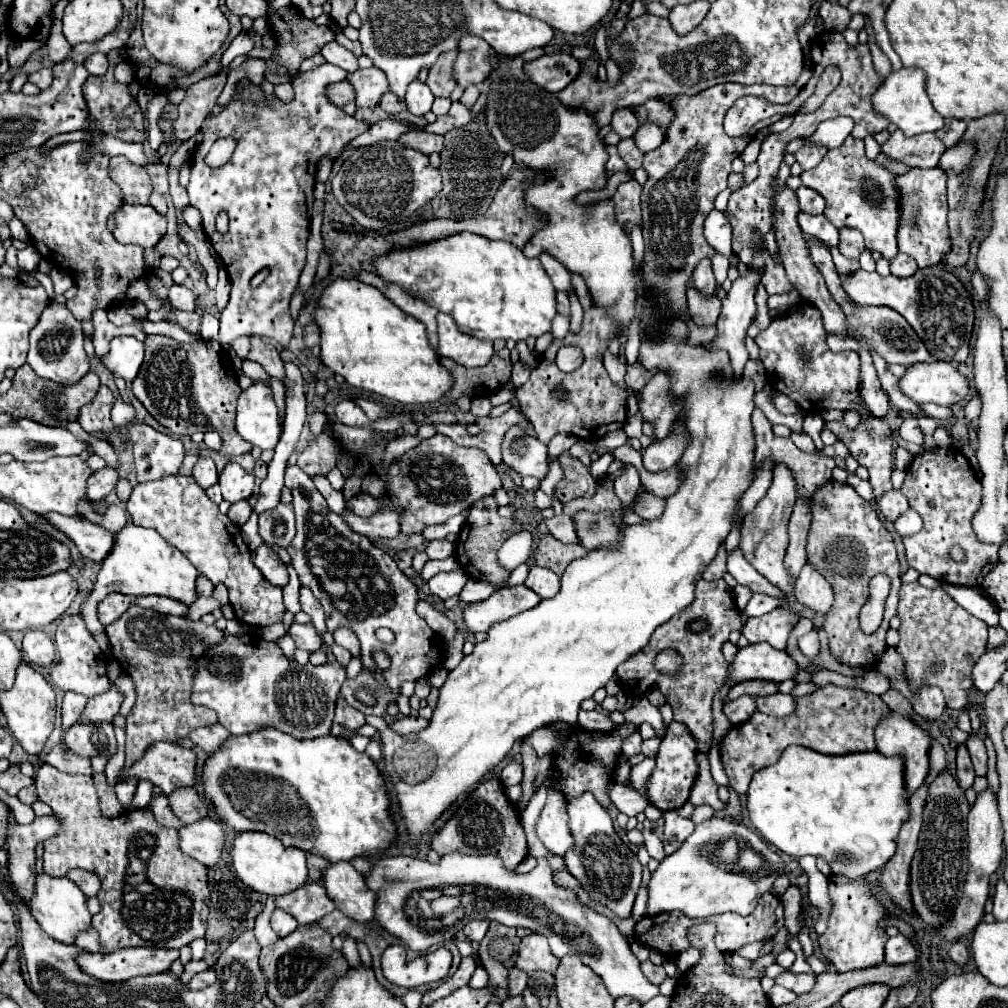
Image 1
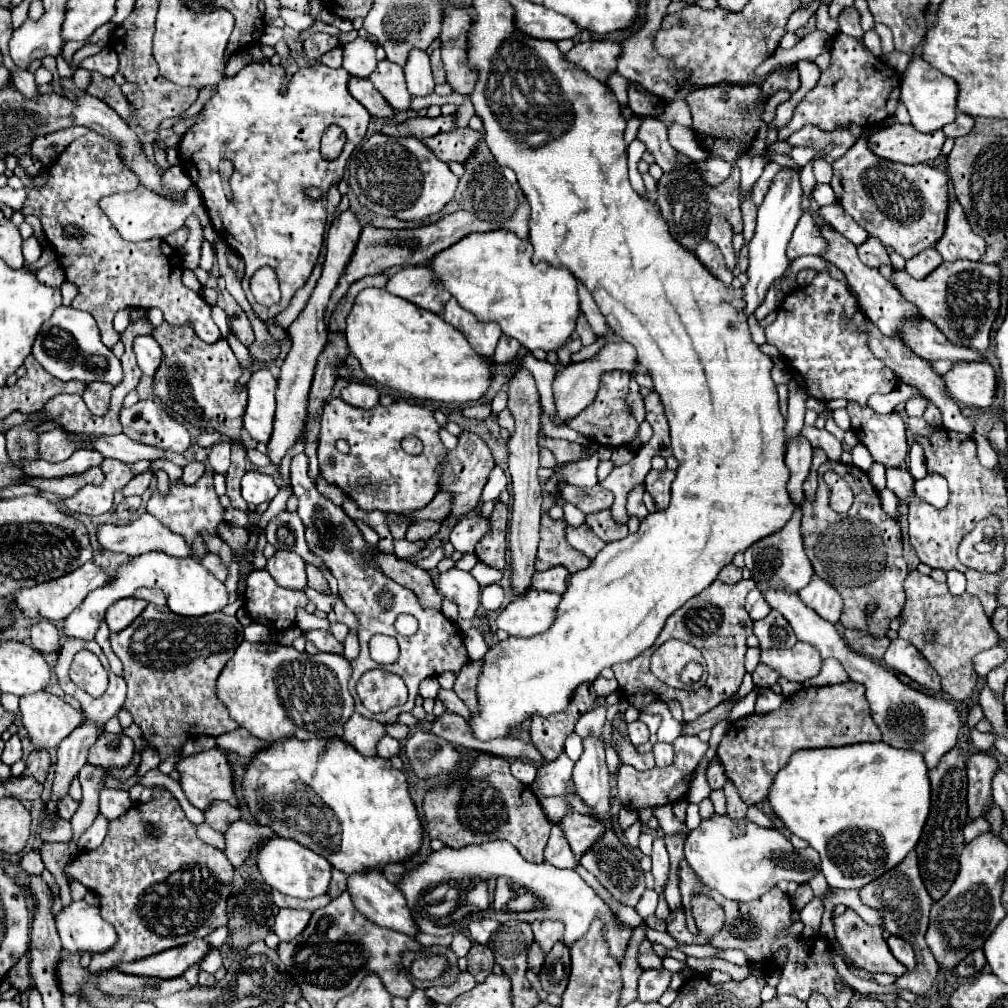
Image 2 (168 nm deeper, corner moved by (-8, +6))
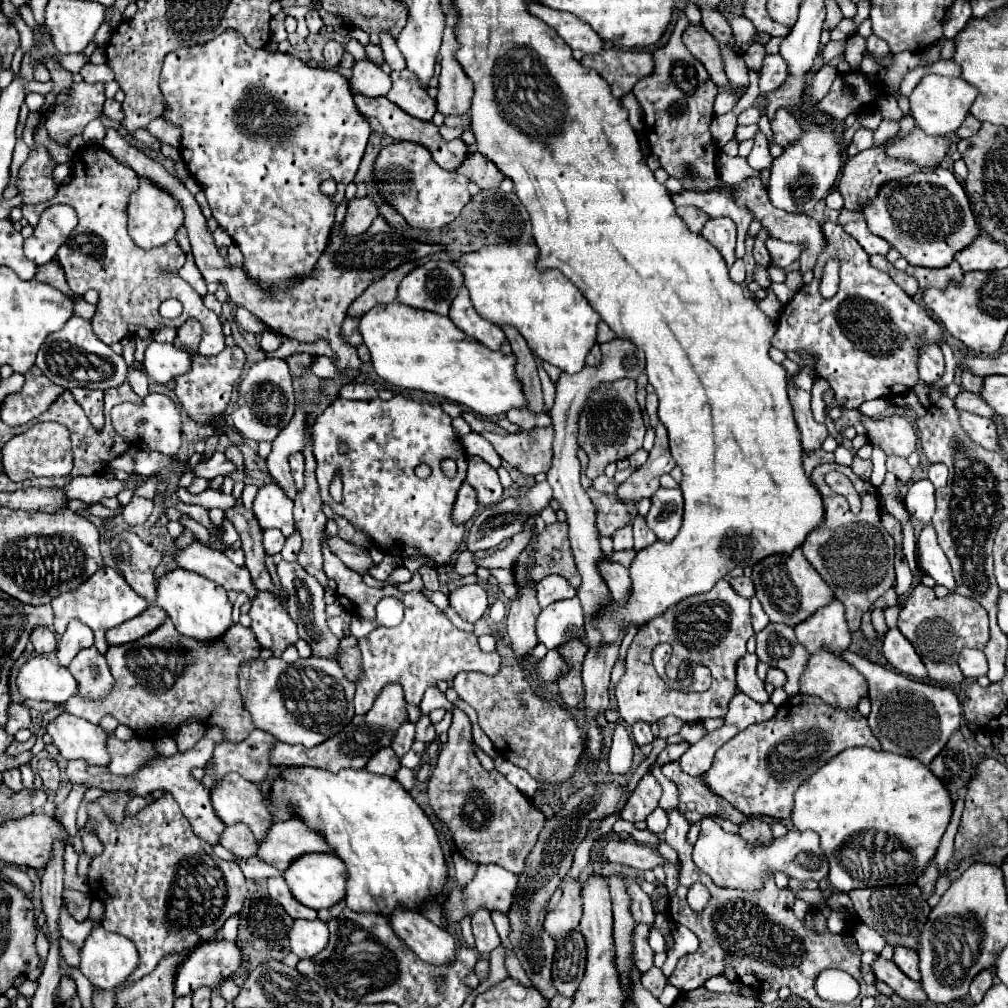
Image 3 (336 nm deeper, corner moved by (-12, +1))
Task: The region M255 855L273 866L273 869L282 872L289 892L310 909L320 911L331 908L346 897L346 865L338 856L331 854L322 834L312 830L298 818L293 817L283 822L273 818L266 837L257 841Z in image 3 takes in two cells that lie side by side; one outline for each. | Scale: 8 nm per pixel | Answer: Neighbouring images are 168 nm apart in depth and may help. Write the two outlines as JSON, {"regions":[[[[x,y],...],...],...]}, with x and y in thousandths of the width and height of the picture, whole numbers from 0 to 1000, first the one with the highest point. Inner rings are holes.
{"regions":[[[[291,811],[281,815],[271,812],[264,830],[255,834],[253,848],[281,866],[288,855],[305,846],[328,846],[328,843],[319,827]]],[[[328,846],[300,847],[288,855],[280,870],[287,879],[287,885],[295,891],[296,895],[308,902],[317,904],[328,901],[343,890],[343,858],[335,849]]]]}

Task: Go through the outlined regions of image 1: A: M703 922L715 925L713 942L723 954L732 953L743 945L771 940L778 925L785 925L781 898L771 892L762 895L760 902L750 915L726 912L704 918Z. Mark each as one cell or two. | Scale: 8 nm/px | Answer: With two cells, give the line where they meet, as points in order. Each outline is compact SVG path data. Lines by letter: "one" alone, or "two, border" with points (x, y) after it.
A: one

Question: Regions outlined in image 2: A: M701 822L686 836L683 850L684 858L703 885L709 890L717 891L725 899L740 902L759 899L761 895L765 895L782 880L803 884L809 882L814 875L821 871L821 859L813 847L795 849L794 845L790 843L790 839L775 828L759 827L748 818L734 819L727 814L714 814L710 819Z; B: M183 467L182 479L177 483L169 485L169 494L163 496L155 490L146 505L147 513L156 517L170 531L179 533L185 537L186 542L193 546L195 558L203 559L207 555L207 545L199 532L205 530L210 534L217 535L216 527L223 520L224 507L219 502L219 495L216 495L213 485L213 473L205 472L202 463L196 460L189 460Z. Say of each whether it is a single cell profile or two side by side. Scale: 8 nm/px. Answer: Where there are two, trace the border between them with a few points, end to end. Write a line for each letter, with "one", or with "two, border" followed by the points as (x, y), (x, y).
A: one
B: two, border (204, 471), (199, 479), (191, 485), (186, 485), (181, 479)

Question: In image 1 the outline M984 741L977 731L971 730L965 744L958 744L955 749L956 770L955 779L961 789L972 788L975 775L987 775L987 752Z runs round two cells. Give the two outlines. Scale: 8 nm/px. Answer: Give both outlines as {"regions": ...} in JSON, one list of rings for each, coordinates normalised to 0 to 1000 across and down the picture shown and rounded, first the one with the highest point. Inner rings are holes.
{"regions":[[[[963,724],[960,727],[957,740],[960,742],[967,769],[979,769],[979,743],[976,740],[976,735],[970,730],[969,725]]],[[[950,738],[947,743],[948,764],[947,773],[951,777],[953,783],[958,784],[964,782],[966,777],[967,765],[963,755],[960,742],[957,738]]]]}

